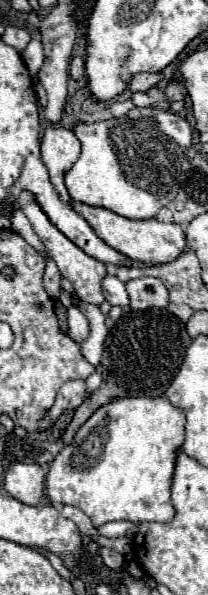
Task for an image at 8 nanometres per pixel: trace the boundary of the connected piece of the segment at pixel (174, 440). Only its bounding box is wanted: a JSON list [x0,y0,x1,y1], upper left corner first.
[45,396,185,528]

